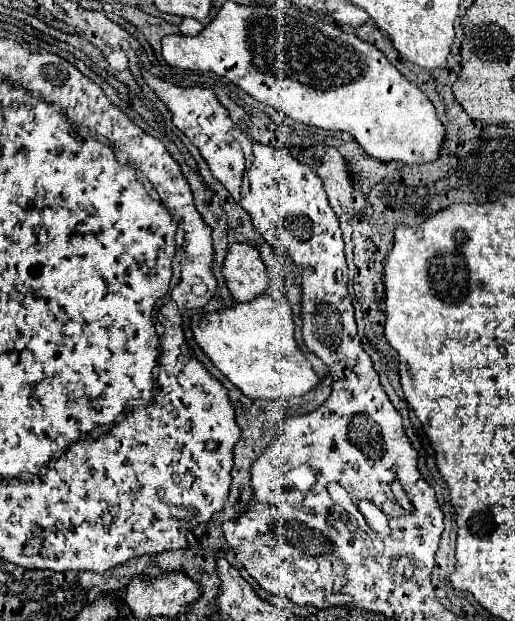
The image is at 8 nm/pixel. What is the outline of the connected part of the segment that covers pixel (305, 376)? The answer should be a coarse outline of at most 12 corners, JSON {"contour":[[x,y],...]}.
{"contour":[[260,294],[190,330],[250,398],[318,384],[288,300]]}

